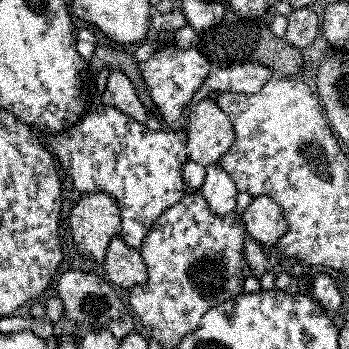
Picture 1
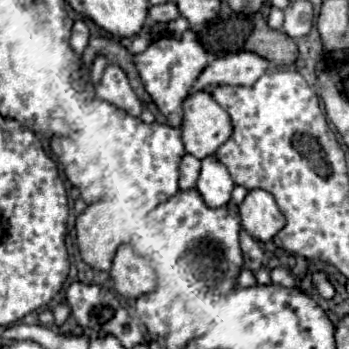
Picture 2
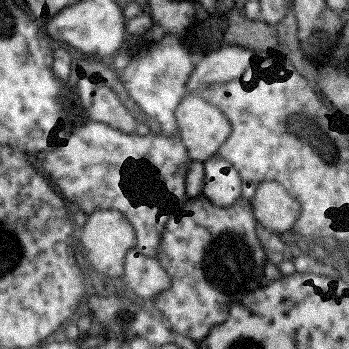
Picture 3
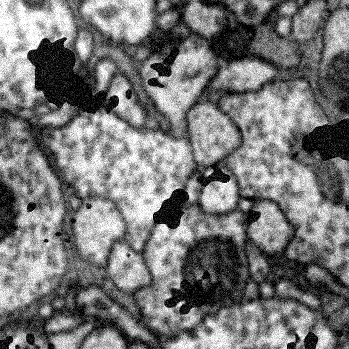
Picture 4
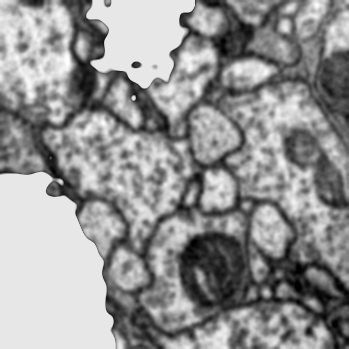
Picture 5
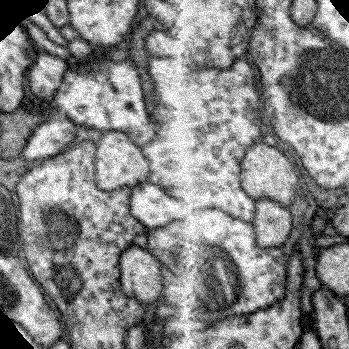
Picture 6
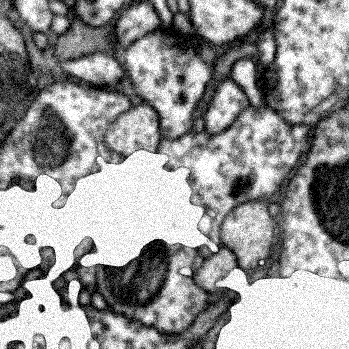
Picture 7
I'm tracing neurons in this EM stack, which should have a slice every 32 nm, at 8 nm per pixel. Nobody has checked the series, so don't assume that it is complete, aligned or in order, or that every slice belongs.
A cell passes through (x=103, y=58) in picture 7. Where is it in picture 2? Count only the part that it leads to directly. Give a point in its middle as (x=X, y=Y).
(x=243, y=69)

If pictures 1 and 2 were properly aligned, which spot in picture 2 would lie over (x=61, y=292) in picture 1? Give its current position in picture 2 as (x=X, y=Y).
(x=66, y=300)

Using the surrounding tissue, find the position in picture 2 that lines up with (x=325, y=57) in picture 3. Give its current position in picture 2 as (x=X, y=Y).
(x=339, y=79)

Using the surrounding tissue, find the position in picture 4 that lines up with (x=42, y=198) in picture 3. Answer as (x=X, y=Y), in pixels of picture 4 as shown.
(x=40, y=173)

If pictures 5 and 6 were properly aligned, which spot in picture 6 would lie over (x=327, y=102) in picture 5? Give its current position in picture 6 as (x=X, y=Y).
(x=11, y=214)

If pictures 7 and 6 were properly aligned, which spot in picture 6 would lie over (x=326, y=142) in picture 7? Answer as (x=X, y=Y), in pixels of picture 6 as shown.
(x=266, y=56)

